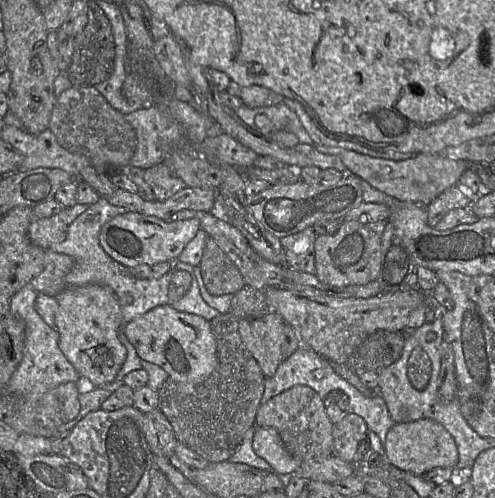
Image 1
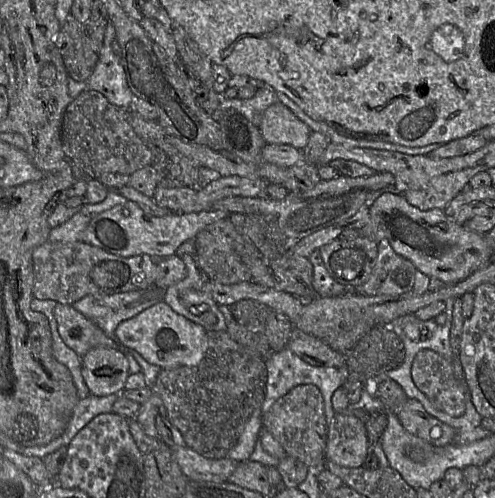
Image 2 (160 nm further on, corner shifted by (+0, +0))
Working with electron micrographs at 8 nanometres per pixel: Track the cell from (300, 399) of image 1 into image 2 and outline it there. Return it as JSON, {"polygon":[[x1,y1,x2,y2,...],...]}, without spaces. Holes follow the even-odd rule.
{"polygon":[[301,384,294,387,286,395,279,398,270,408,262,414,263,426,273,435,274,439,280,443,288,456,296,458,310,466,317,460,324,460,326,444,328,438,328,423,324,413,324,399,318,387,312,384]]}

